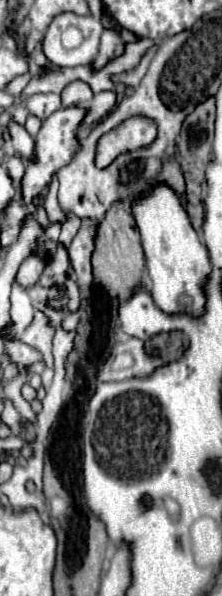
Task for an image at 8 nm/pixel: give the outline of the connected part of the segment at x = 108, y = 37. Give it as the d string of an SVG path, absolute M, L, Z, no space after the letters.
M105 30L103 32L103 36L101 36L101 52L99 52L99 56L95 58L95 68L101 68L107 60L111 60L113 56L117 56L117 54L121 54L123 52L123 40L115 34L115 32L111 32L111 30Z

